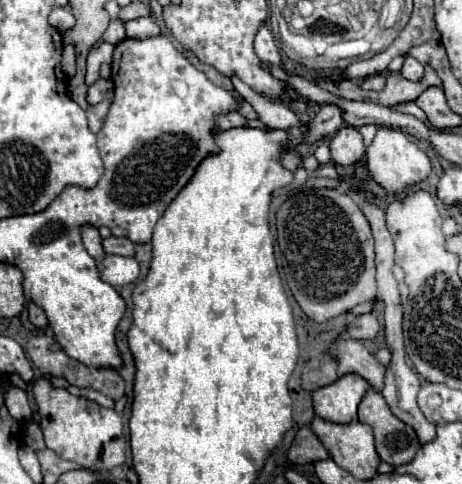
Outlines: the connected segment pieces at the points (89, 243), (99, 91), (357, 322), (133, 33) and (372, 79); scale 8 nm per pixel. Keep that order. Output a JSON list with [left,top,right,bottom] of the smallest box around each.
[[81,224,105,260],[87,78,113,104],[347,312,379,340],[127,18,159,38],[359,76,385,90]]

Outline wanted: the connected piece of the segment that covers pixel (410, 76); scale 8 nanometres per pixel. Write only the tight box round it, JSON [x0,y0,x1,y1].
[401,58,423,82]

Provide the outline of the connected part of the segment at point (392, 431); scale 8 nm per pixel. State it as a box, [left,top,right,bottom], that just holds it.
[359,390,421,466]

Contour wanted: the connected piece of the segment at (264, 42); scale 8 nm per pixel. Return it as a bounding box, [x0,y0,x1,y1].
[255,24,281,66]

